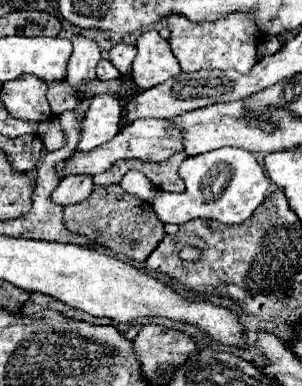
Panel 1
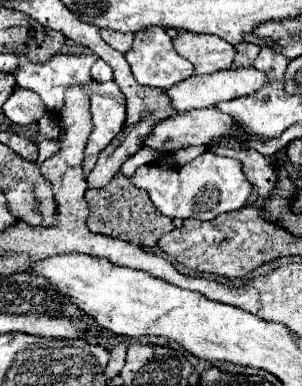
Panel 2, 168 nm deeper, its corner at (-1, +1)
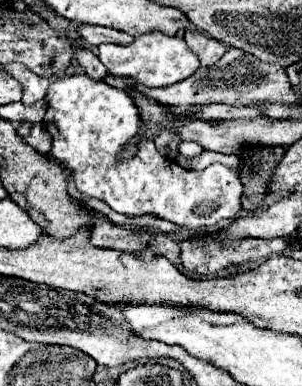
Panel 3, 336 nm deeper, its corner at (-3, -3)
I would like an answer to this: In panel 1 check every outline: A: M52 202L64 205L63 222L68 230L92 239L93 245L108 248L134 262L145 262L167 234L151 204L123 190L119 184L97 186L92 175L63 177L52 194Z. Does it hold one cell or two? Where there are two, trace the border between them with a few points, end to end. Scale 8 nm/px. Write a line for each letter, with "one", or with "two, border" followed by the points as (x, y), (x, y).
A: two, border (95, 185), (91, 193), (82, 201), (68, 204), (65, 207)

